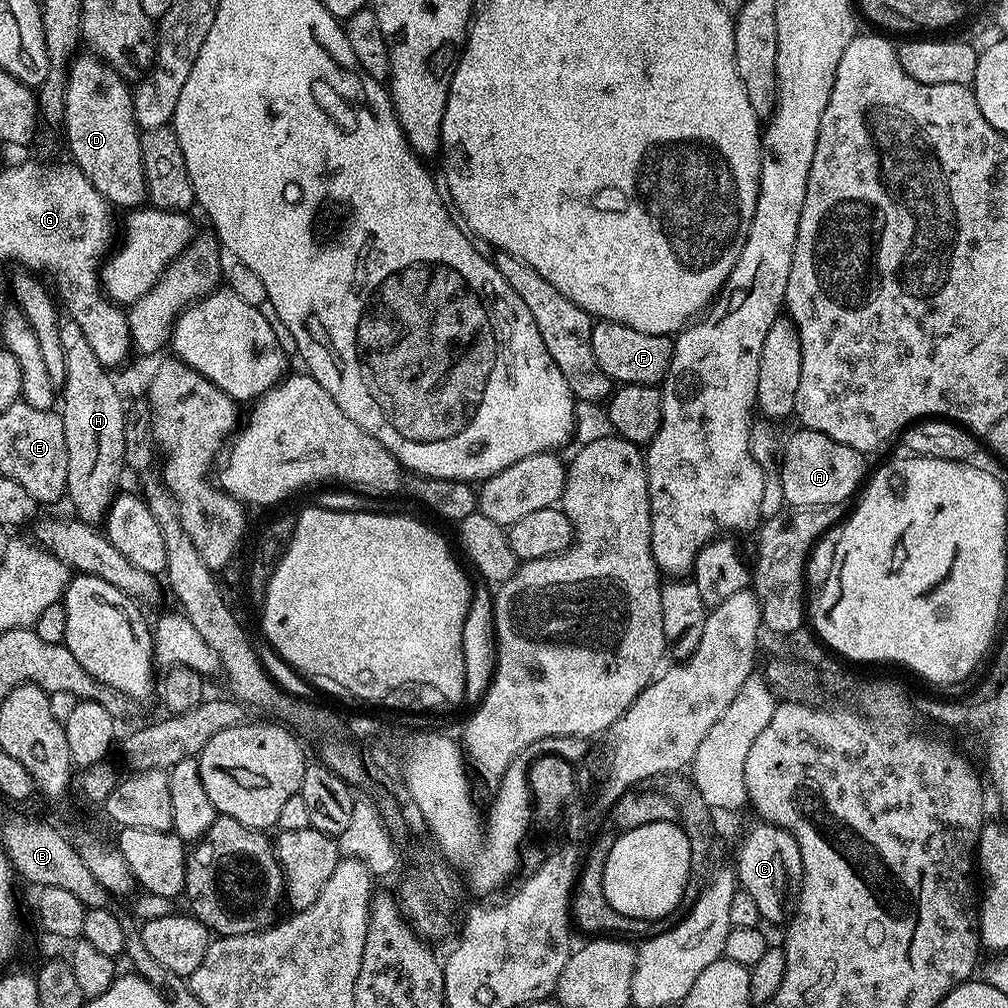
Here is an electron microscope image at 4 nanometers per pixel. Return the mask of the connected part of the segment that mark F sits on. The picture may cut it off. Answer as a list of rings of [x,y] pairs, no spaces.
[[[613,320],[596,322],[592,325],[594,358],[600,369],[620,386],[626,384],[659,385],[668,374],[673,347],[673,341],[669,337],[642,334],[642,330],[615,324]]]

